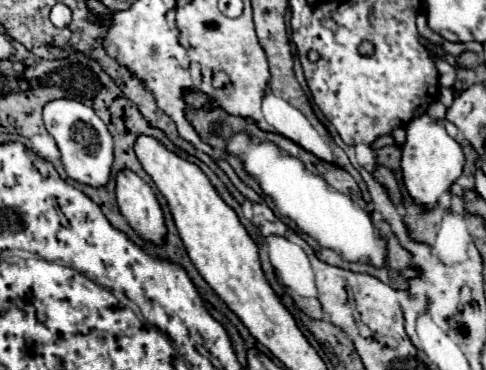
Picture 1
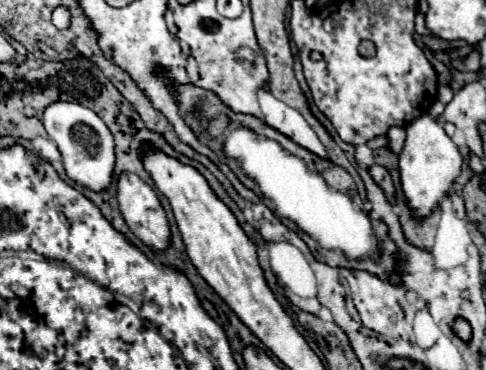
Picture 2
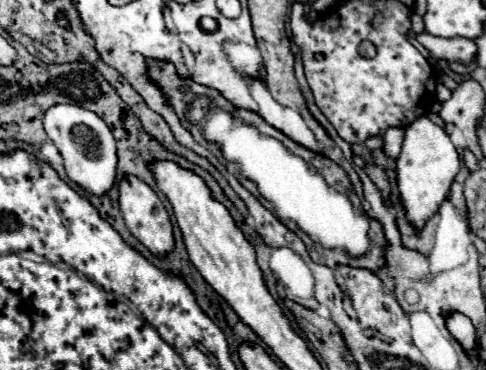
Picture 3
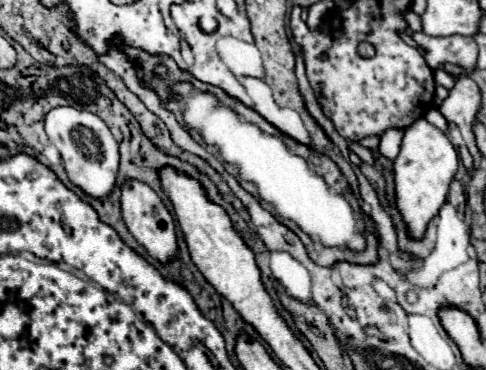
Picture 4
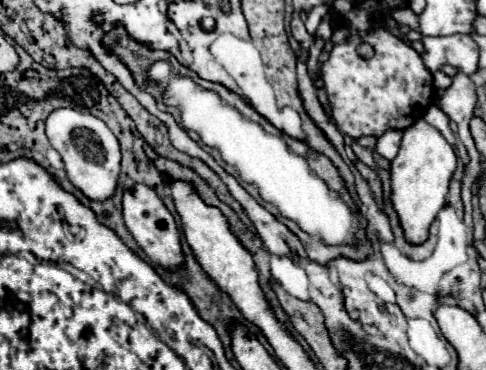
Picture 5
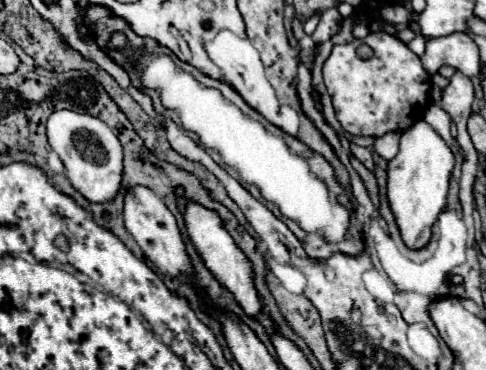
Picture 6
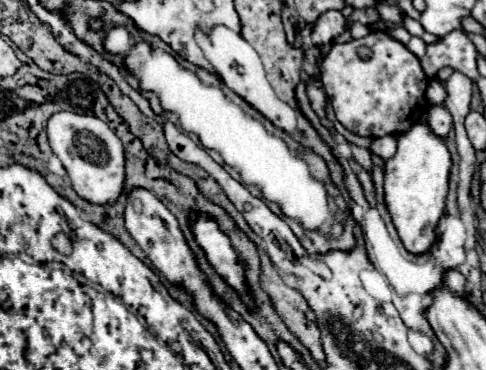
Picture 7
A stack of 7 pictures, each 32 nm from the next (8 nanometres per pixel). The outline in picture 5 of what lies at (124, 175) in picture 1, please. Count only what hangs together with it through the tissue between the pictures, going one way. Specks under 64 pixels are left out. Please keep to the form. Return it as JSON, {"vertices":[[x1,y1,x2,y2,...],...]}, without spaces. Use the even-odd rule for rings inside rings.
{"vertices":[[134,184,130,190,124,192,124,222,128,232,134,236,138,246,146,252,146,256,156,262,160,268,174,272,176,268,184,266,184,252,180,244,180,234,176,228,176,220,164,202,156,196,156,192,144,184]]}

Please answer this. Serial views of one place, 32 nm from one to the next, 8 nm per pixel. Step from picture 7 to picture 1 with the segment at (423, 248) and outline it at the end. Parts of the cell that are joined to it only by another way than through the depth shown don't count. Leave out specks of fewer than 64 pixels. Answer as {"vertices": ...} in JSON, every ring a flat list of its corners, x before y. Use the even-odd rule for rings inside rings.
{"vertices":[[428,114,414,118,406,126,406,144,402,148,402,182,408,192,408,196,414,200,414,204,422,206,424,210,430,210,436,206,438,198,450,190,450,186,456,182,456,178,462,174,464,166,464,154,460,144,448,136,446,128,440,122,434,122]]}

